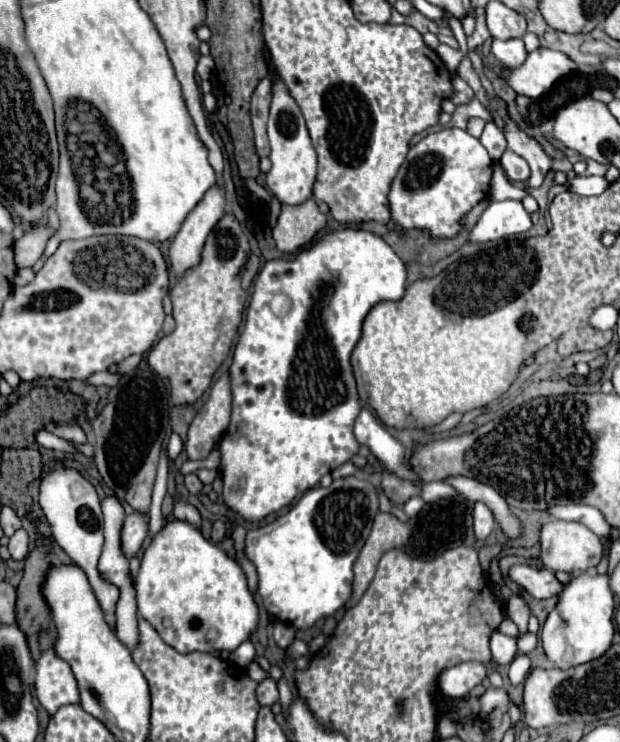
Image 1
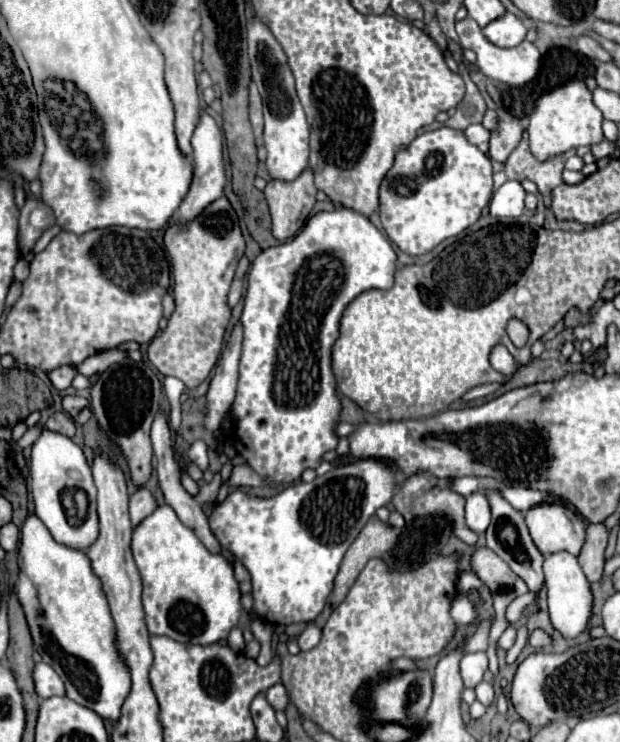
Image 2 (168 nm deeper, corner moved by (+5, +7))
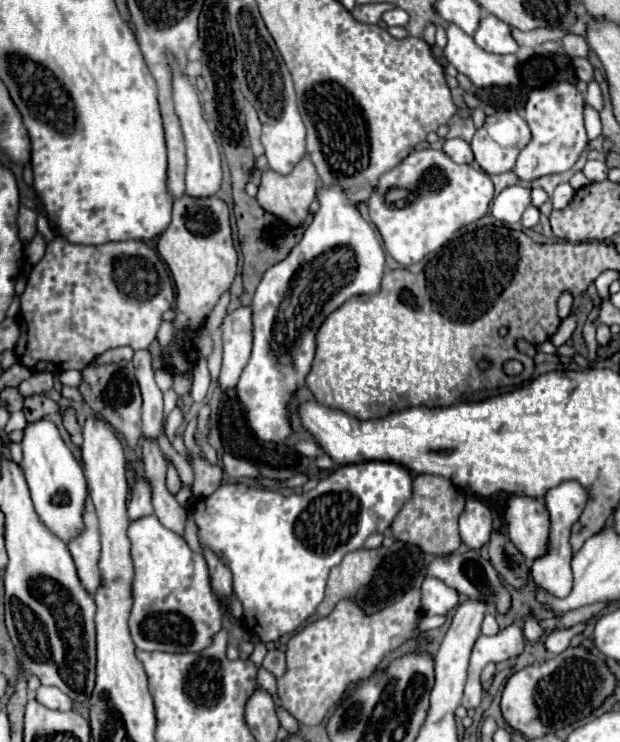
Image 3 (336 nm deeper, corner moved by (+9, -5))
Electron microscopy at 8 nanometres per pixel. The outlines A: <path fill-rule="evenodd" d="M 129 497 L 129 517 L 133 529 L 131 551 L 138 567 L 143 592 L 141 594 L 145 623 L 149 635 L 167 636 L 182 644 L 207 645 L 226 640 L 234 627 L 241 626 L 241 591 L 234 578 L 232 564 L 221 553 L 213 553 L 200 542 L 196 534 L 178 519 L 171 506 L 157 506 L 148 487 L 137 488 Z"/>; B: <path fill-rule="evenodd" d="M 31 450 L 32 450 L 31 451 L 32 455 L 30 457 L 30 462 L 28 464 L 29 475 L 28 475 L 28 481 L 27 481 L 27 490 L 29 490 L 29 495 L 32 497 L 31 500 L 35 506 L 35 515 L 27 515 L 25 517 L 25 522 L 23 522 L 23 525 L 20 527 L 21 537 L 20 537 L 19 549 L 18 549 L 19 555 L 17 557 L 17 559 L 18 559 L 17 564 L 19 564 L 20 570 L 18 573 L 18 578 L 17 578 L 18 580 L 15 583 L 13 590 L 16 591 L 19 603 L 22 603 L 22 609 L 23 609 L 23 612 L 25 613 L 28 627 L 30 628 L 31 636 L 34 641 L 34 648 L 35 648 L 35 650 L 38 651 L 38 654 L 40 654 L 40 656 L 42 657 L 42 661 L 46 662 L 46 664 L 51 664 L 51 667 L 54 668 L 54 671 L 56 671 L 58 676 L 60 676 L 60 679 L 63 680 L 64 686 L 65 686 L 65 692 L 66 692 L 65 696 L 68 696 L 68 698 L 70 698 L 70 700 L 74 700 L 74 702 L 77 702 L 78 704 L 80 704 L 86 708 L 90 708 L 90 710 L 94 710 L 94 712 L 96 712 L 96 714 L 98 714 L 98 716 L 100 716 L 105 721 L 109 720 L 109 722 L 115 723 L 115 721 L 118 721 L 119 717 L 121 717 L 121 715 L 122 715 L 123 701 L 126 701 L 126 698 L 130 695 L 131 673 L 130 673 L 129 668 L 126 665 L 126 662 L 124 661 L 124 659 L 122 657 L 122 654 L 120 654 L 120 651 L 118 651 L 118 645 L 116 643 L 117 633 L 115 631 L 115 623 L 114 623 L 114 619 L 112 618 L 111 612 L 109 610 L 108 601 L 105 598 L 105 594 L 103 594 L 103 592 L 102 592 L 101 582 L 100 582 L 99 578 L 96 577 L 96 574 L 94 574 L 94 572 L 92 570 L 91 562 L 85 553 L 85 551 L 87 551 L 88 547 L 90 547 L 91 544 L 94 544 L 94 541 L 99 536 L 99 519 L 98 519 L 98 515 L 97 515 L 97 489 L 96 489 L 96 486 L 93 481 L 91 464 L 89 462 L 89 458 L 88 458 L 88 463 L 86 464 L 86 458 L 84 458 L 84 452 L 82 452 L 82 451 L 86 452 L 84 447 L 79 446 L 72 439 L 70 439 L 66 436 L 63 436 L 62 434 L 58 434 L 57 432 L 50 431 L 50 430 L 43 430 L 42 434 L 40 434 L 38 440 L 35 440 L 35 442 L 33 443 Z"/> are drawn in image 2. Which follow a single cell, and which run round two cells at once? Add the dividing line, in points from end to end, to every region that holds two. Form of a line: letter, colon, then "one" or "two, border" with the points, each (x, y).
A: two, border (157, 506), (145, 518), (133, 529)
B: two, border (34, 515), (43, 523), (55, 541), (84, 551)

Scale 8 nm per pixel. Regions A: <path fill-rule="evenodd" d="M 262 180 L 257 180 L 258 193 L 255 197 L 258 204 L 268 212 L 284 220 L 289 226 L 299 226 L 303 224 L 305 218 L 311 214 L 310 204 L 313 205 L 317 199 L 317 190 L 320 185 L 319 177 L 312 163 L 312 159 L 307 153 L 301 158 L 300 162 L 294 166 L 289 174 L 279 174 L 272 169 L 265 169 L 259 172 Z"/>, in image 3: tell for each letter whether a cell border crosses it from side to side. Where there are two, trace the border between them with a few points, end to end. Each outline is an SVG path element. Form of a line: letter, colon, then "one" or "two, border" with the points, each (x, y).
A: one

